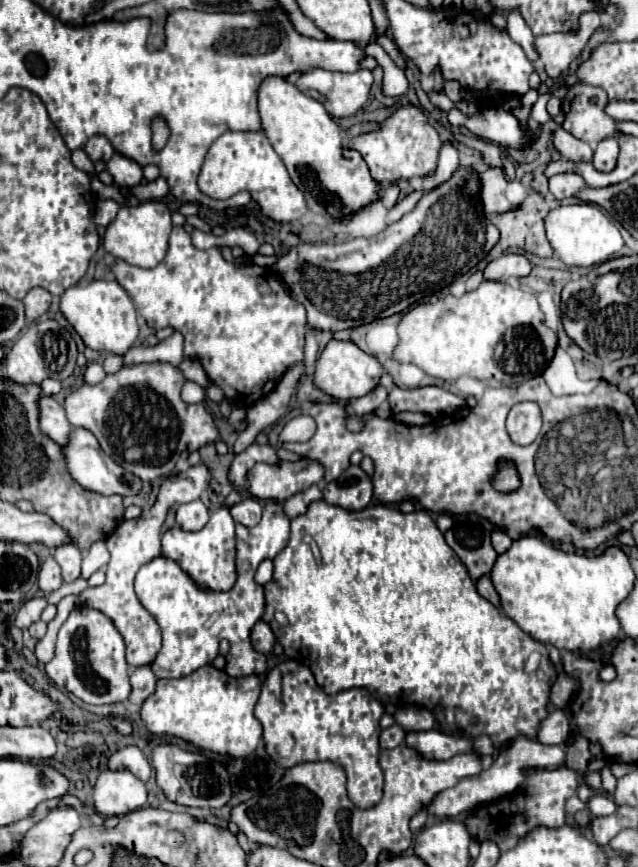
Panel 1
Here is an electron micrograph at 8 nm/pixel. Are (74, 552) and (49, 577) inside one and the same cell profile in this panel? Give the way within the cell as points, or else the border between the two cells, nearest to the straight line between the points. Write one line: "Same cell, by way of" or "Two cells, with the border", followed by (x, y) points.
Two cells, with the border (51, 554), (53, 558), (58, 562), (58, 565), (60, 565), (62, 570), (62, 577), (65, 582)

